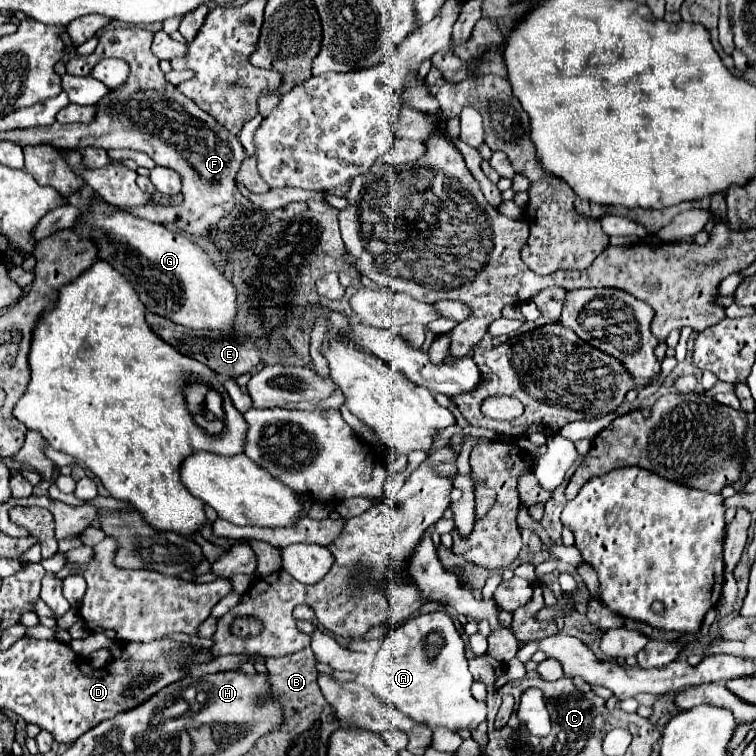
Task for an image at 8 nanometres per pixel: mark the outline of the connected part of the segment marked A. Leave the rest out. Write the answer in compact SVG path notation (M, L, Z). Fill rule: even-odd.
M435 611L410 617L405 624L401 624L399 628L395 628L391 634L385 636L379 650L381 650L379 654L385 660L381 660L381 664L379 664L381 672L379 672L379 680L375 680L373 692L383 702L409 714L415 722L427 724L431 730L437 726L447 726L451 730L459 730L459 728L475 730L487 718L485 702L477 702L469 690L473 684L473 678L471 678L469 668L467 668L465 642L459 636L453 620L446 613Z

